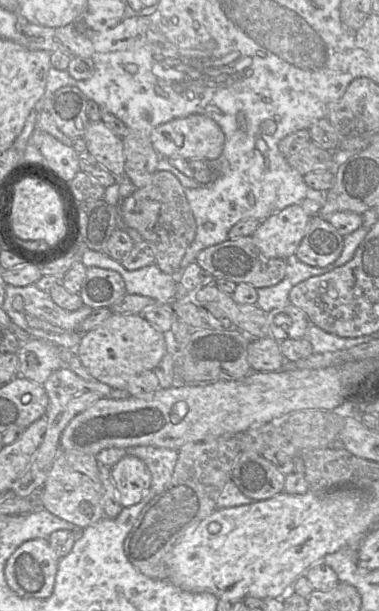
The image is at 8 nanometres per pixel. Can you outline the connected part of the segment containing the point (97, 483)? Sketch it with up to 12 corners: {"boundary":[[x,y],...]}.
{"boundary":[[61,450],[40,507],[81,529],[101,520],[94,455]]}

